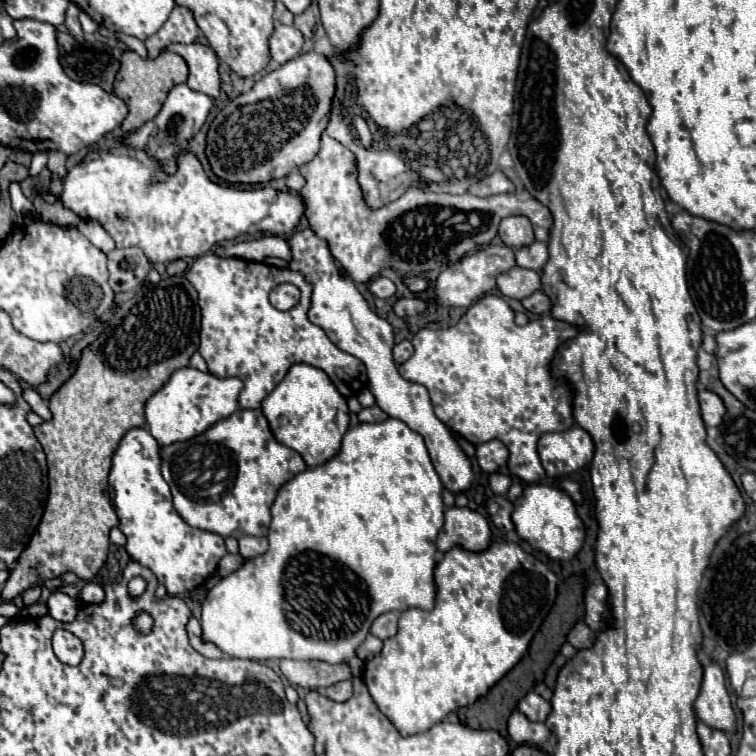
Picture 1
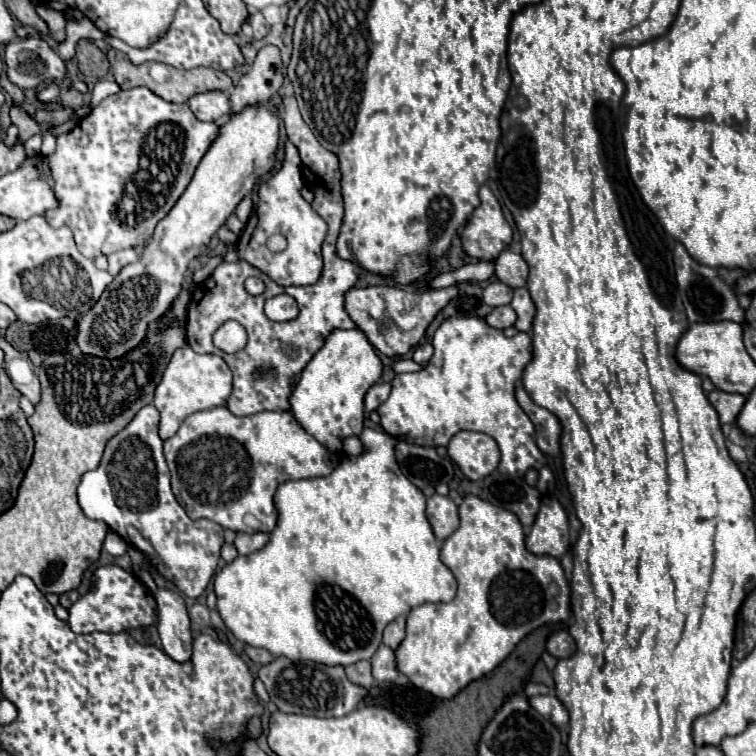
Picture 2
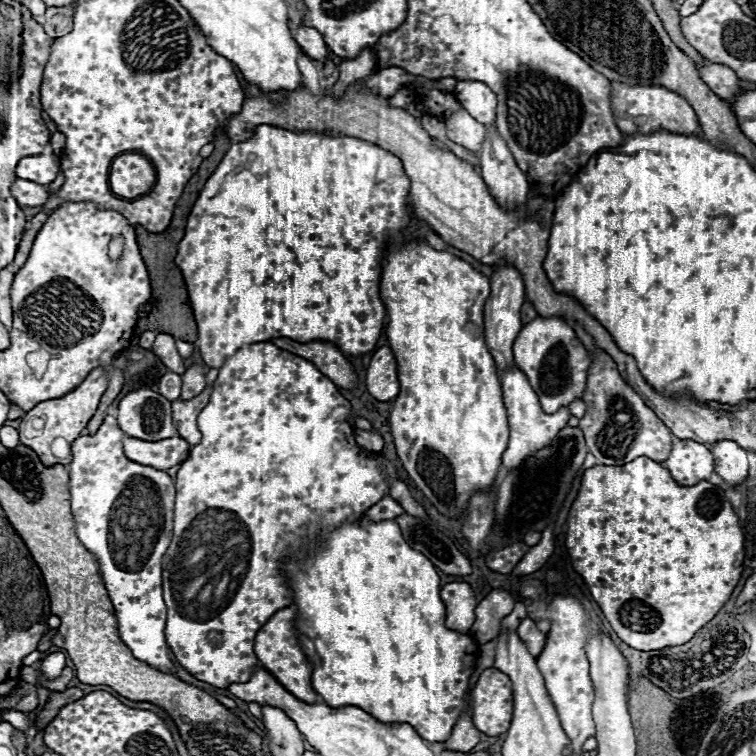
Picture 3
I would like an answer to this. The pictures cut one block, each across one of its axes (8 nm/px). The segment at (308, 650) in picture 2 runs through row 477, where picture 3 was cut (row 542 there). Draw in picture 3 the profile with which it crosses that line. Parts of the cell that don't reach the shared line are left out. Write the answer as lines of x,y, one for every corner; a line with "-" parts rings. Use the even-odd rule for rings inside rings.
360,518
356,522
346,522
340,528
332,530
324,542
322,548
318,548
314,552
312,560
306,560
306,568
302,570
302,564
296,560
288,560
284,564
286,576
292,584
292,592
294,592
294,604
298,606
298,620
296,620
296,628
298,628
298,636
302,642
304,652
308,654
308,658
314,664
314,674
312,674
312,686
314,690
322,696
322,700
332,706
360,706
364,712
372,714
376,720
380,720
382,724
410,724
424,740
428,742
444,742
450,738
454,724
458,722
460,714
464,712
464,708
468,708
466,702
466,694
468,694
468,682
470,676
474,672
479,654
476,650
476,642
472,636
468,634
460,634
456,630
446,628
444,620
446,620
446,610
444,604
440,600
440,576
434,568
434,564
426,558
420,556
420,552
412,552
412,548
408,548
408,544
404,544
404,538
400,536
400,528
394,520
384,520
384,522
370,522
366,518

